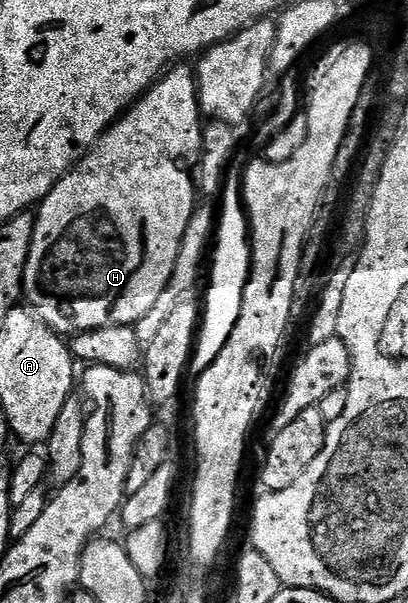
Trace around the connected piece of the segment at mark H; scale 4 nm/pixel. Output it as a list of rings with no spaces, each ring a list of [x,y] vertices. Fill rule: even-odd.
[[[185,65],[170,66],[102,133],[95,146],[36,208],[23,295],[35,314],[62,337],[76,337],[82,331],[100,327],[136,325],[151,313],[173,276],[181,242],[195,210],[194,171],[202,153],[203,128],[194,68],[181,66]]]

